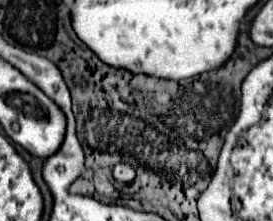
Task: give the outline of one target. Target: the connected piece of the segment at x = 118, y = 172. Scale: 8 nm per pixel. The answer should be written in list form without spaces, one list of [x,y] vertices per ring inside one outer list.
[[[119,162],[113,166],[113,176],[115,176],[115,180],[129,184],[135,178],[135,168],[129,162]]]

